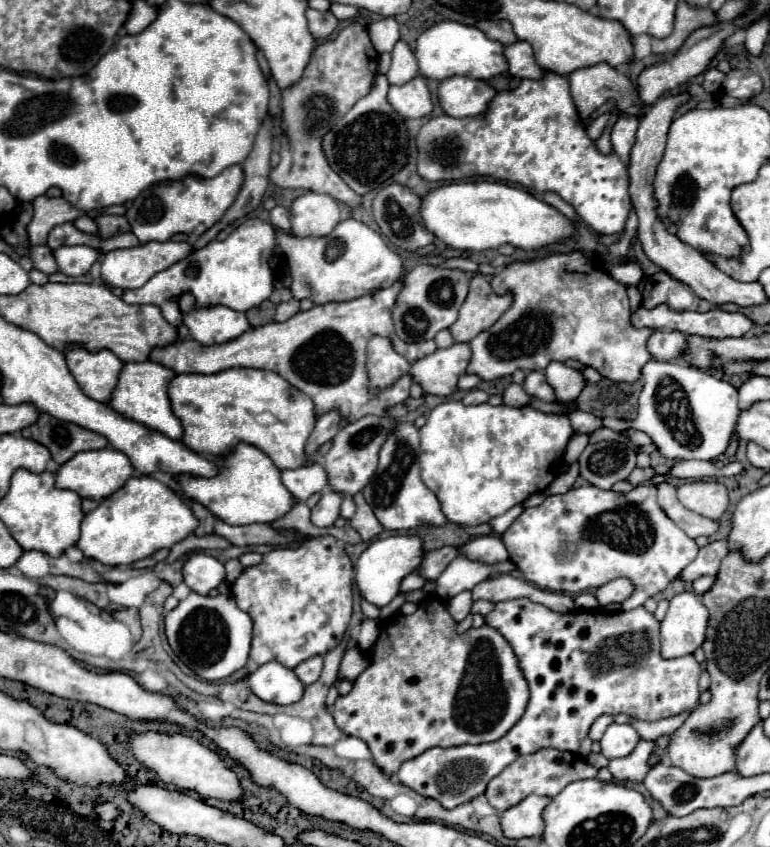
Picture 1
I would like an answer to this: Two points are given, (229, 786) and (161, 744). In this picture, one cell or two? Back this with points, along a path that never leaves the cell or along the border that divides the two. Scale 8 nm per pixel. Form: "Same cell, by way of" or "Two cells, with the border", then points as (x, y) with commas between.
Same cell, by way of (191, 776)

